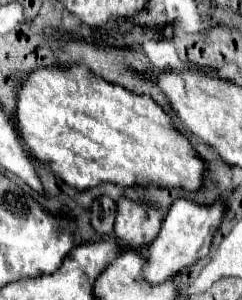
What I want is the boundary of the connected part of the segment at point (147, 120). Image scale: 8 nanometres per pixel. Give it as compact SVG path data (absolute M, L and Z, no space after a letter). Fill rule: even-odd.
M74 65L72 69L38 69L36 73L30 73L20 85L16 107L16 127L20 129L24 145L70 187L90 189L106 181L124 187L136 183L184 187L190 191L200 187L204 163L190 145L188 137L172 125L170 115L166 115L148 95L134 95L120 85L112 85L102 77L92 75L84 65Z

